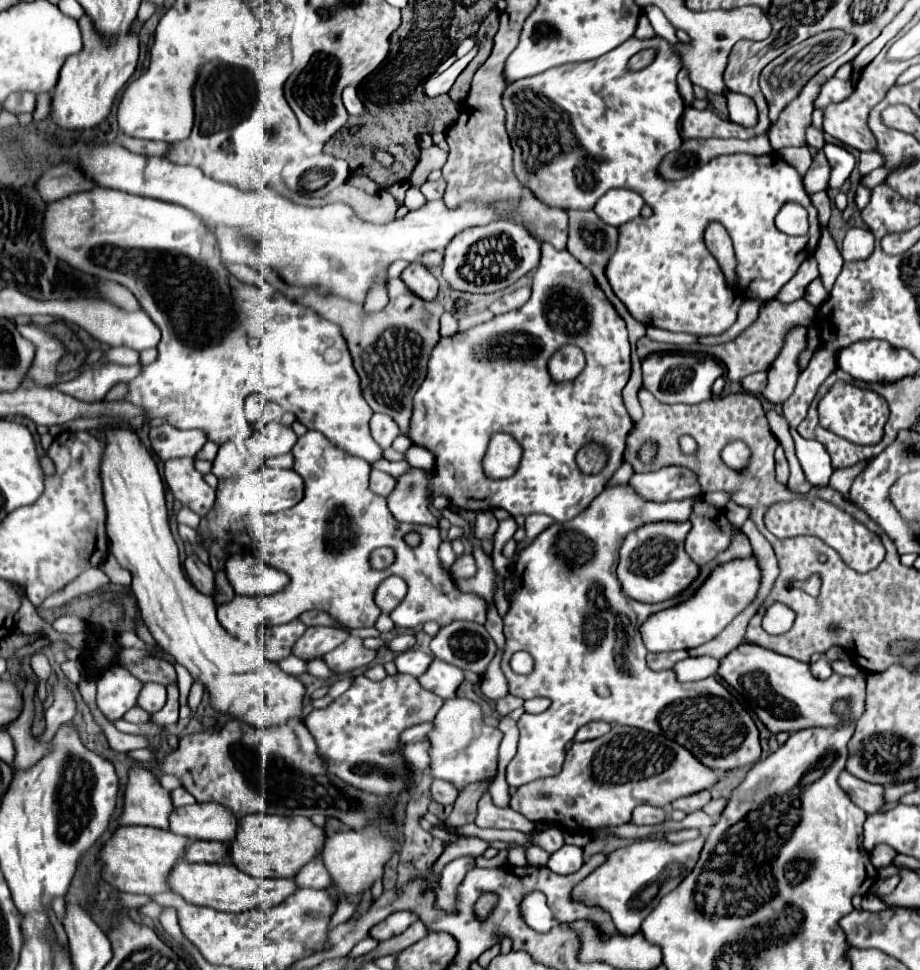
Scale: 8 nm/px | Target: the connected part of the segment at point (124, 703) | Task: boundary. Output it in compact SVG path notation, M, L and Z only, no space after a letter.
M109 667L97 677L97 703L109 721L121 719L131 707L143 687L125 667Z

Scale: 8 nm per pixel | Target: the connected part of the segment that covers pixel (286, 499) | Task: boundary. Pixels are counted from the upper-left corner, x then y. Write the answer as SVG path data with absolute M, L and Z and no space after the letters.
M261 467L255 473L235 477L217 491L217 515L209 523L207 533L215 539L223 539L225 531L231 523L235 523L237 517L251 517L255 513L277 513L283 509L291 509L295 503L299 503L299 499L303 499L303 479L299 479L299 475L295 475L293 469L285 471Z

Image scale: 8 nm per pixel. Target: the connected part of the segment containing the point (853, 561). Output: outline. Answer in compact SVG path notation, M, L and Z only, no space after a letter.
M802 497L791 503L777 503L765 515L765 525L775 537L795 537L795 535L815 535L833 547L841 559L857 573L867 573L883 561L883 545L879 537L867 531L851 515L821 498Z

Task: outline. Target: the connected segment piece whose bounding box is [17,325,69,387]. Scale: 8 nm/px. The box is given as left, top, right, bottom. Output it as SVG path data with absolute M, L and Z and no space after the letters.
M19 325L17 331L35 343L35 359L29 369L29 379L42 387L56 387L57 383L67 381L69 375L57 375L55 365L63 355L63 347L55 335L37 325Z

